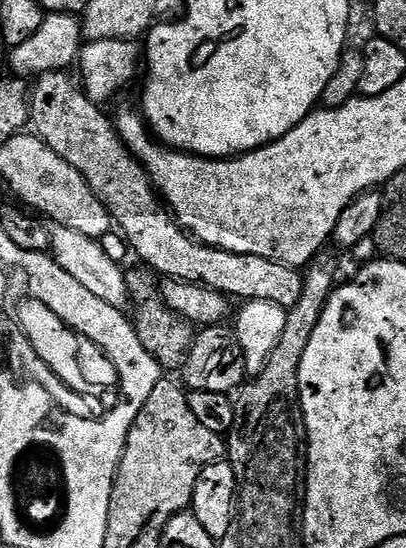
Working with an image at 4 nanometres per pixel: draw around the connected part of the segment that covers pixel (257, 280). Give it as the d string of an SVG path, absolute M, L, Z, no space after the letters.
M71 73L39 75L30 86L30 126L36 137L58 152L90 184L102 200L115 229L124 235L129 251L141 258L147 269L177 282L192 282L235 300L270 300L291 308L302 296L304 279L299 269L271 262L268 258L235 254L216 246L205 246L181 228L172 211L156 193L144 165L128 150L116 131L115 121L89 100L83 85Z

